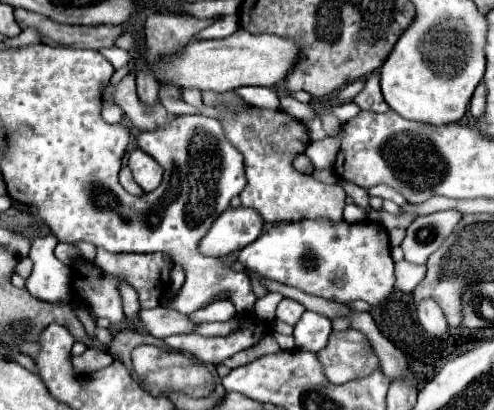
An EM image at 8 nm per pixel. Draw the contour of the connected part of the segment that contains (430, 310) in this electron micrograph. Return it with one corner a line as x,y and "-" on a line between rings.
430,298
418,304
418,322
432,338
438,338
446,332
446,316
442,314
442,308
436,302
430,302

